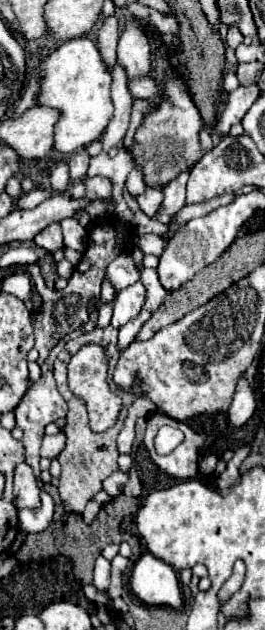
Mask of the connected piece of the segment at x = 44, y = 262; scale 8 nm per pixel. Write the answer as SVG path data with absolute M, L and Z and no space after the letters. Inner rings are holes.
M34 249L36 251L36 255L38 255L38 267L40 267L40 271L42 271L42 277L44 277L44 281L46 281L46 285L52 289L54 287L54 283L56 283L56 279L58 279L58 275L56 275L56 263L54 263L54 259L52 259L52 255L50 253L46 253L44 249Z

